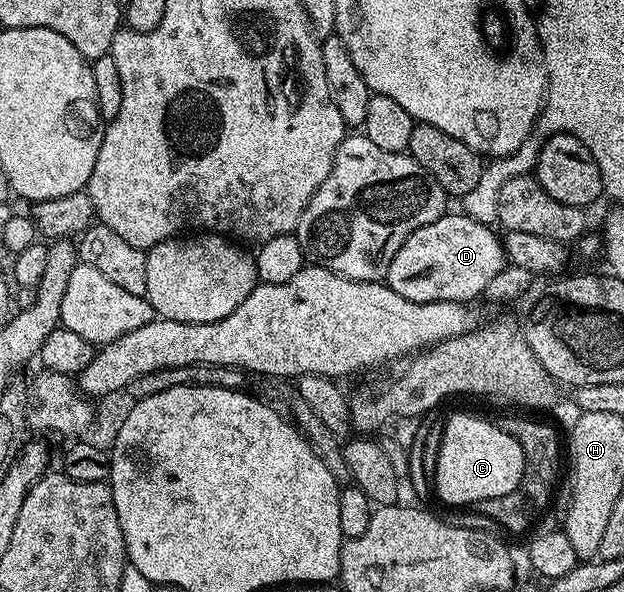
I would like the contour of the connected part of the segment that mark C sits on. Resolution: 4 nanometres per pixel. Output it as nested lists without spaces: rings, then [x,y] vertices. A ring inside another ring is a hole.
[[[455,414],[446,419],[443,428],[433,490],[439,493],[441,501],[451,506],[470,507],[479,500],[518,491],[523,484],[524,468],[521,444],[498,424],[486,422],[475,414]]]

